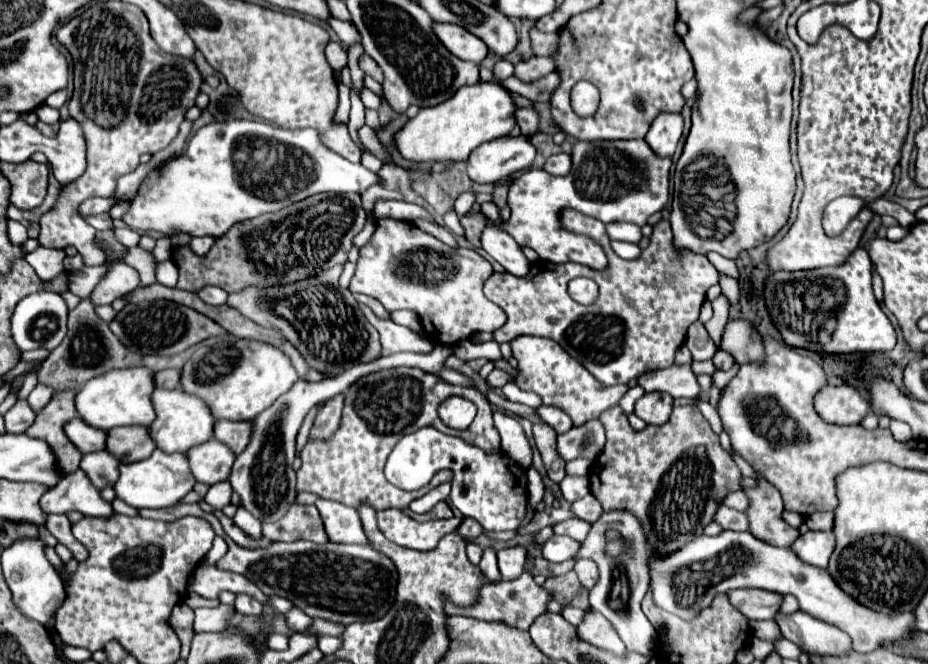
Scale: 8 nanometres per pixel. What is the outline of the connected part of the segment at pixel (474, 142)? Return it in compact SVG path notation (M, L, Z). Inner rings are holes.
M494 81L466 85L446 99L446 103L422 107L416 117L408 119L408 123L394 135L394 147L404 159L414 163L468 161L470 153L480 143L508 135L514 123L514 103L504 87Z

